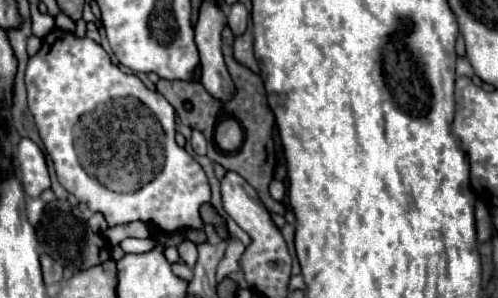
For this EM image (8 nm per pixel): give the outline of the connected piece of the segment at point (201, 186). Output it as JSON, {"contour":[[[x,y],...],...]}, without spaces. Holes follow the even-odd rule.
{"contour":[[[60,28],[50,30],[42,38],[42,48],[30,58],[26,68],[26,88],[28,88],[28,106],[38,126],[40,138],[52,156],[54,170],[58,182],[80,200],[88,204],[92,212],[102,212],[108,226],[126,224],[132,220],[152,222],[160,230],[176,232],[180,228],[202,228],[200,206],[210,202],[210,184],[202,170],[202,166],[174,142],[176,120],[172,104],[158,92],[144,86],[144,82],[136,74],[122,72],[116,64],[112,64],[108,52],[90,40],[88,36],[78,38],[74,32],[66,32]],[[112,98],[140,98],[158,118],[164,130],[164,168],[156,178],[144,184],[136,192],[112,192],[102,186],[96,178],[90,178],[86,170],[80,166],[72,130],[84,112],[94,110],[98,104],[108,102]]]}

